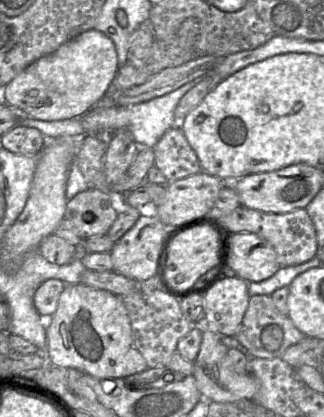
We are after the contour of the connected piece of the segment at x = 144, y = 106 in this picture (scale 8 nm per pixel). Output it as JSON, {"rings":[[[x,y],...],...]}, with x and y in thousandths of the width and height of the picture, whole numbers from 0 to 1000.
{"rings":[[[586,194],[519,225],[423,249],[259,271],[204,288],[133,290],[83,283],[56,290],[52,297],[117,309],[142,333],[173,333],[182,326],[256,329],[269,321],[343,321],[346,326],[367,309],[395,309],[432,353],[472,355],[503,321],[543,300],[540,261],[559,235],[602,206],[608,194]]]}

